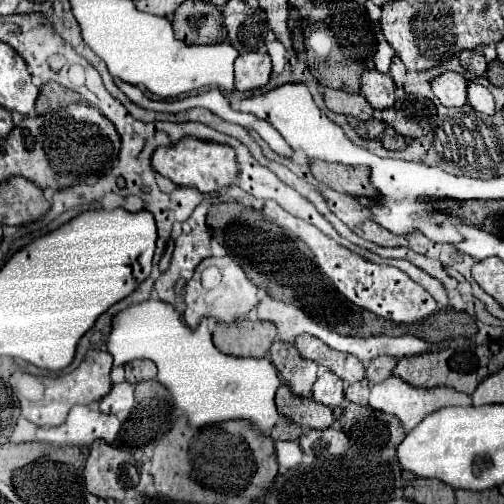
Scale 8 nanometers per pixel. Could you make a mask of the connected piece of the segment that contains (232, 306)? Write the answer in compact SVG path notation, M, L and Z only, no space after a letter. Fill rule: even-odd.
M209 257L209 259L203 259L193 275L193 279L185 285L185 303L187 303L187 309L185 309L185 323L189 323L191 329L195 329L199 325L199 319L207 313L207 315L213 315L225 323L233 323L237 319L245 319L245 315L249 313L249 305L251 301L257 301L257 287L249 281L249 277L245 275L245 271L241 269L241 265L237 265L231 257ZM209 265L217 265L217 269L221 271L223 279L221 283L215 287L215 289L205 289L201 285L201 271Z

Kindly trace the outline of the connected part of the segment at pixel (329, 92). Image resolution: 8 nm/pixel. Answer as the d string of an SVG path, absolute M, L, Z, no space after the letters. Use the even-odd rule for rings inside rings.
M325 89L323 93L327 109L343 115L351 115L357 119L371 119L373 117L373 107L363 99L363 95L353 95L341 89Z

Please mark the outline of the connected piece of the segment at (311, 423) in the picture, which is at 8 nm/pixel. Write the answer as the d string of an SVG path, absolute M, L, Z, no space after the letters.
M281 385L277 389L277 407L283 415L287 415L291 421L299 423L299 425L305 425L305 427L313 427L313 429L327 429L333 421L335 421L335 415L333 415L333 409L317 403L315 399L311 397L297 397L289 391L289 387Z

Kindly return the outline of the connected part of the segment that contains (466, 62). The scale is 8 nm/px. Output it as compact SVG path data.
M479 49L463 51L463 53L459 55L459 59L461 59L461 65L463 65L469 73L473 73L475 77L485 75L485 71L487 71L487 61L485 61L485 57L483 57L483 53L481 53Z

